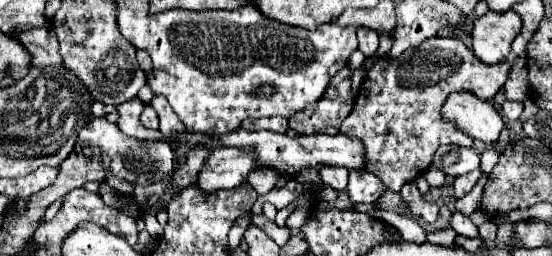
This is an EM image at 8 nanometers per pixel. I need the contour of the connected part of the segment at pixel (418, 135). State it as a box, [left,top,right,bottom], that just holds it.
[341,37,509,191]

